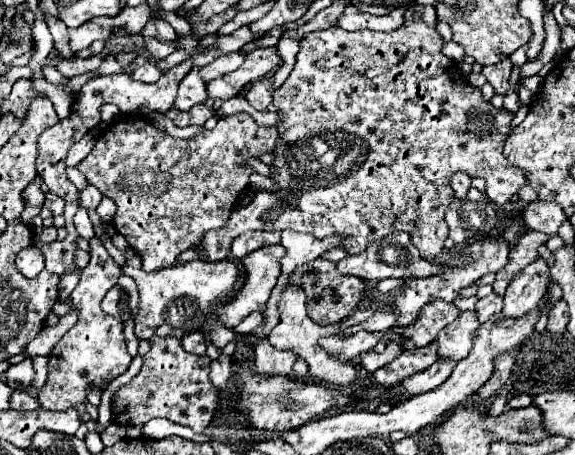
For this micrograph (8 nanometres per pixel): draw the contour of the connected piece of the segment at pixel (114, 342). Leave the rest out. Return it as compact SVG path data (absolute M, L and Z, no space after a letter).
M88 266L80 272L80 282L74 290L74 308L78 310L78 322L50 352L48 384L38 394L38 400L46 410L68 410L80 402L86 402L90 388L102 392L104 386L124 374L132 362L132 356L126 350L122 322L104 314L100 302L94 298L94 272L88 270Z

